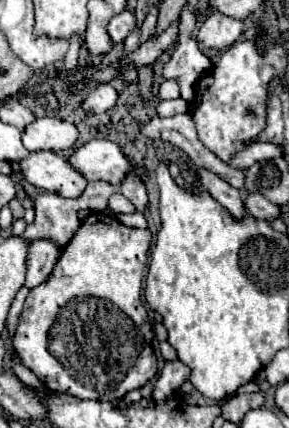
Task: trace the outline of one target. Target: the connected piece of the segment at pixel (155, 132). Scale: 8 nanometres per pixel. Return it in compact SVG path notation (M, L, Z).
M177 114L173 118L153 118L151 122L147 122L141 130L147 138L161 138L167 140L175 146L179 146L181 150L187 152L187 156L201 168L207 168L211 172L215 172L217 176L221 176L223 180L227 180L233 188L237 190L245 190L243 188L243 176L245 176L245 168L235 168L229 166L227 162L219 160L213 152L209 152L199 140L197 140L197 132L195 132L195 124L189 118L189 114Z

